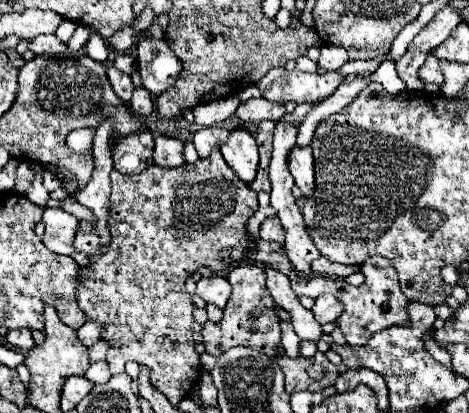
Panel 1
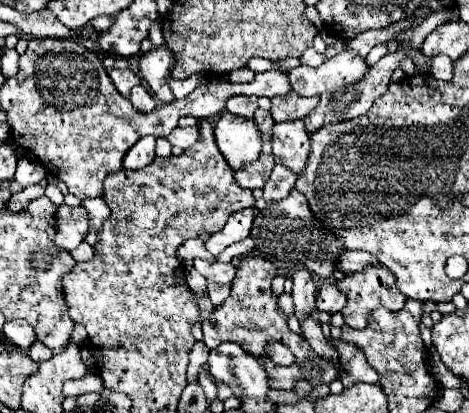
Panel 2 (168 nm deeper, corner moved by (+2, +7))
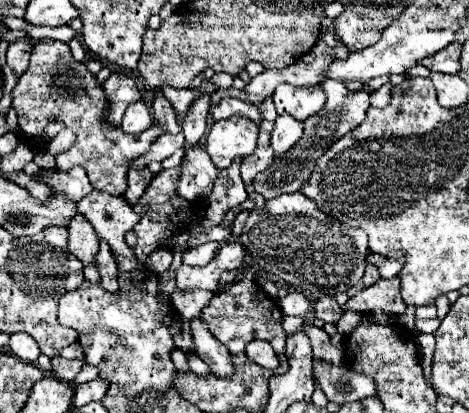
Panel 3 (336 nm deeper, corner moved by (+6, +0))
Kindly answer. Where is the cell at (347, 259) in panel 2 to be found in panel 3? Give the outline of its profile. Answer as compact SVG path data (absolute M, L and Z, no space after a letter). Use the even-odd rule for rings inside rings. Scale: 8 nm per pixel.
M370 254L368 256L368 266L378 268L380 278L394 278L402 270L402 262L392 262L392 260L382 258L382 256L376 256L376 254Z

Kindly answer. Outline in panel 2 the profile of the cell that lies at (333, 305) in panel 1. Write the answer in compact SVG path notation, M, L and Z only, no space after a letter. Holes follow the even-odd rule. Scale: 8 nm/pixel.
M324 283L320 287L318 295L316 295L316 307L318 307L318 311L328 311L330 315L342 311L344 303L346 303L344 293L336 285L332 285L332 283Z

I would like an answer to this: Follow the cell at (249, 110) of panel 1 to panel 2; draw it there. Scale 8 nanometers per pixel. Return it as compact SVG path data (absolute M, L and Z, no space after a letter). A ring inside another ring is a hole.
M236 95L236 97L230 97L226 101L226 109L234 115L240 115L240 117L246 117L246 119L252 119L254 117L254 111L258 109L258 97L244 97L244 95Z

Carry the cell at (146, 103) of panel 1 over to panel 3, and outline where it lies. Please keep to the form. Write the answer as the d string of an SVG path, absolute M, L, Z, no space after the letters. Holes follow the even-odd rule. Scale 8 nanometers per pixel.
M138 100L126 108L126 114L122 118L124 132L140 134L150 126L152 126L152 114L150 114L150 108L144 104L144 100Z

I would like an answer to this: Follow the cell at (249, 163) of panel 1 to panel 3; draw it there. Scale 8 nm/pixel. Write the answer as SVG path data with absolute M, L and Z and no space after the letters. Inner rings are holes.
M232 116L214 122L206 138L206 152L218 170L228 168L236 156L250 156L256 152L258 126L248 118Z

